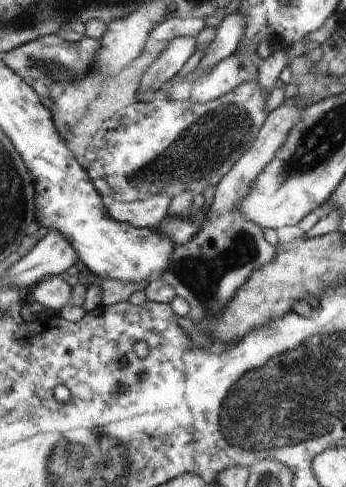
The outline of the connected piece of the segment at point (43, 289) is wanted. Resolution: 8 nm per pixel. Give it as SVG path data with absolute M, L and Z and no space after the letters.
M60 275L49 276L35 286L30 301L41 303L48 312L59 313L72 302L72 288Z

